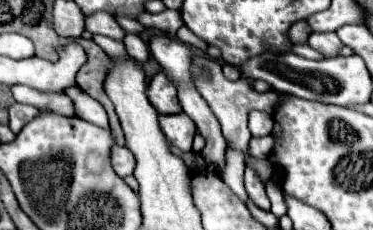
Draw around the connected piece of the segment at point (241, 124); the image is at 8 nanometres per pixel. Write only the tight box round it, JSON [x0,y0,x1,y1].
[194,57,286,153]

